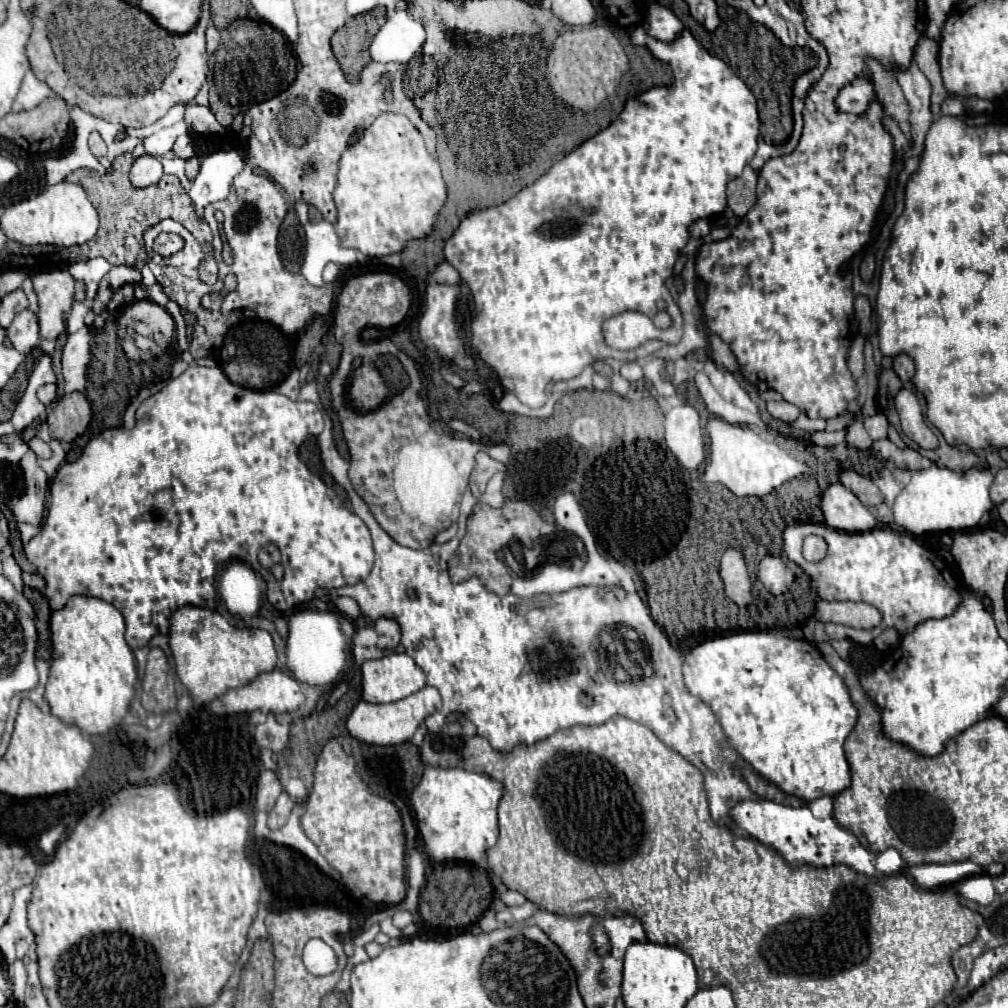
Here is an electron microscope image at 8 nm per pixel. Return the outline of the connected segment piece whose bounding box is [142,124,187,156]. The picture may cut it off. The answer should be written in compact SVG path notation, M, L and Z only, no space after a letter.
M178 124L174 126L168 126L168 128L162 128L160 132L144 138L144 152L150 154L150 156L162 156L164 152L170 152L172 150L172 144L176 140L176 136L180 132L186 132L187 130L180 130Z

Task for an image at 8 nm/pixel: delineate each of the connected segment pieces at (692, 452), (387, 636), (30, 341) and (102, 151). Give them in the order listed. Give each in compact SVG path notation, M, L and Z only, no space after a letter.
M690 404L672 408L666 414L666 444L686 470L696 470L704 460L704 438L698 410Z
M378 618L376 632L378 632L378 648L394 650L400 644L400 626L394 620Z
M30 310L18 312L6 332L8 332L8 340L12 342L12 346L22 354L28 354L32 348L40 344L38 318Z
M96 132L90 136L90 150L92 150L92 154L94 154L96 158L106 156L106 144L104 144L104 140L100 138L100 134L96 134Z

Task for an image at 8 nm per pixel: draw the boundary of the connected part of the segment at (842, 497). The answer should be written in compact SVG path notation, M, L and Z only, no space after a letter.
M840 482L822 494L822 512L826 524L844 532L866 532L878 526L878 520L848 488Z

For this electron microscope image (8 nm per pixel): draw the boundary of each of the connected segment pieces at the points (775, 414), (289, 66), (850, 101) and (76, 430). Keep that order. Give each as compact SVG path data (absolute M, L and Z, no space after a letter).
M768 402L768 412L772 418L778 418L782 422L794 422L800 416L800 410L788 402Z
M242 18L232 22L226 30L222 30L222 44L214 52L214 60L212 82L218 96L212 96L210 92L210 108L222 126L230 126L236 114L244 114L250 106L286 90L296 76L296 58L290 44L264 20L254 22L250 18Z
M856 78L850 86L840 90L840 94L836 98L836 106L842 112L862 114L868 108L868 104L872 102L872 98L874 98L872 82L868 82L864 78Z
M74 392L62 396L48 414L50 436L60 442L72 442L76 436L84 434L92 420L92 408L84 394Z

